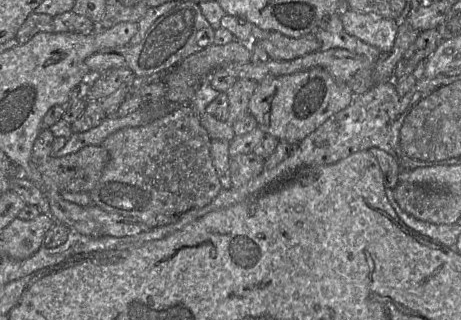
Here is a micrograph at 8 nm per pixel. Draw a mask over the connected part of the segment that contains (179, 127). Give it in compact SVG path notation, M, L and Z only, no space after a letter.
M190 105L178 106L149 124L110 134L101 144L109 153L109 161L96 186L89 192L91 203L104 211L133 217L149 229L176 222L185 212L208 205L222 189L211 157L211 141L200 116Z

